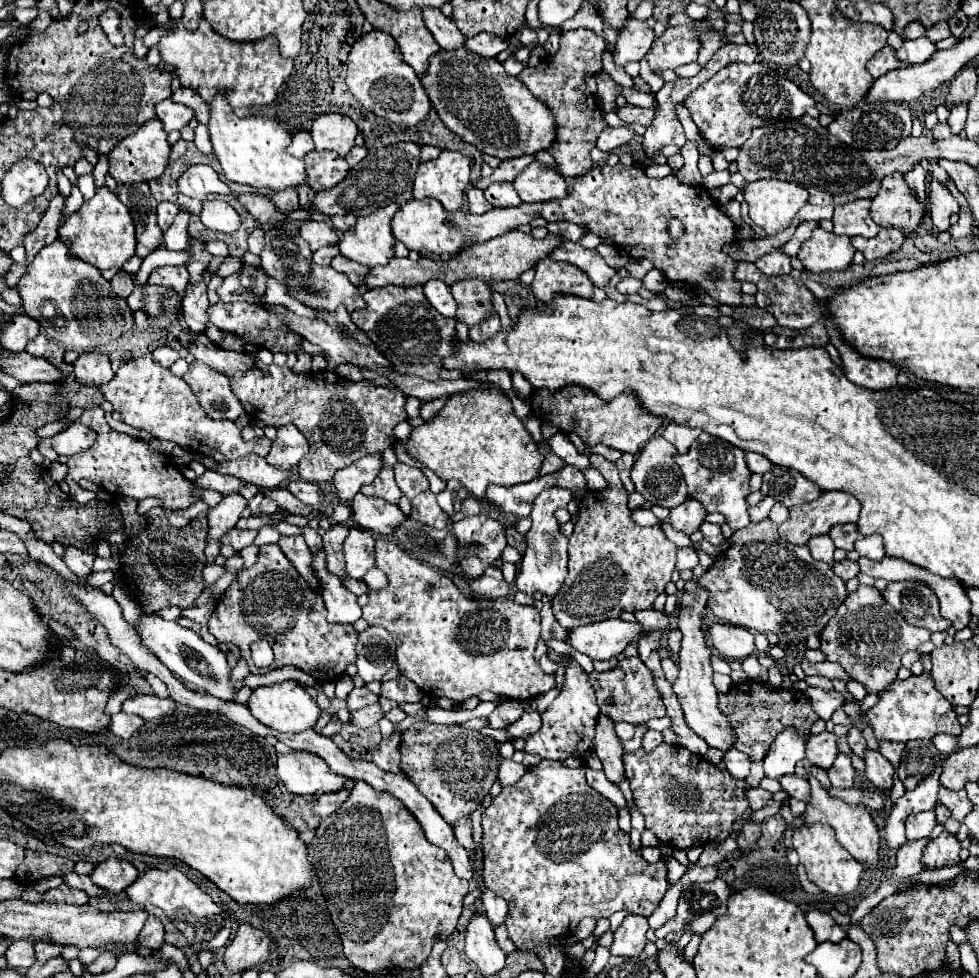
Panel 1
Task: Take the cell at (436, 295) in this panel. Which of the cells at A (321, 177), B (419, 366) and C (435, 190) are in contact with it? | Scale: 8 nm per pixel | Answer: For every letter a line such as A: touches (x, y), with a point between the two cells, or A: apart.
A: apart
B: touches (433, 306)
C: apart

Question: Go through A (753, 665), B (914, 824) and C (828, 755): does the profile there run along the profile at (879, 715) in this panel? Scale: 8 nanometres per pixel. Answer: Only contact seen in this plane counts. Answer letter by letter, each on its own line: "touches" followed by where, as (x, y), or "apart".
A: apart
B: apart
C: apart

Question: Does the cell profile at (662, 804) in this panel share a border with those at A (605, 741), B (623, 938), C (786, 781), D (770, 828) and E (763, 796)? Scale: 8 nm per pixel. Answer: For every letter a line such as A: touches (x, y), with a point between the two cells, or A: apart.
A: touches (623, 765)
B: apart
C: apart
D: apart
E: touches (745, 797)

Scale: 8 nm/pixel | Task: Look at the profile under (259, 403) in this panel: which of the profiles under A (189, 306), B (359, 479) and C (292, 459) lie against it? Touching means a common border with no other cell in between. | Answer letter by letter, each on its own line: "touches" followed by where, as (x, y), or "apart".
A: touches (187, 329)
B: touches (351, 464)
C: touches (303, 435)

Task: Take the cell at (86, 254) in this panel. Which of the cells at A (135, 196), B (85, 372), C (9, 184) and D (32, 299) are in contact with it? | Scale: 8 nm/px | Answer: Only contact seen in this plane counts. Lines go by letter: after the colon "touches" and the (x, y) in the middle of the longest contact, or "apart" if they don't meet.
A: touches (131, 219)
B: apart
C: apart
D: touches (78, 256)

